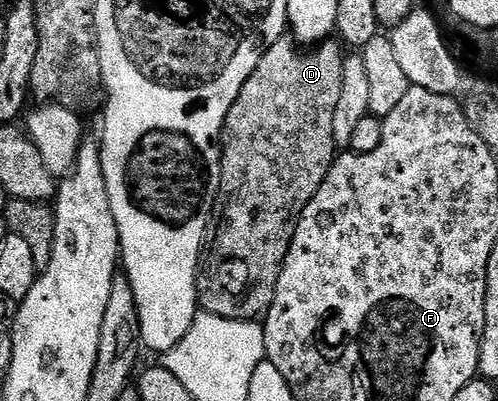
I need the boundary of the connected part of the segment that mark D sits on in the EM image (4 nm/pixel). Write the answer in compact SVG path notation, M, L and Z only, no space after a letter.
M282 40L276 42L274 46L268 47L265 55L259 60L255 72L251 72L247 84L243 84L235 104L231 104L231 112L227 112L225 130L221 134L221 187L217 193L215 225L210 229L205 239L201 251L201 264L197 272L197 301L204 313L247 322L260 319L268 314L271 304L275 300L275 288L279 284L279 272L281 271L281 265L285 262L287 252L291 248L297 219L307 208L307 204L313 199L315 192L319 192L327 172L333 167L333 159L339 153L335 138L332 135L332 129L334 127L335 108L338 107L339 96L343 92L343 64L347 54L345 50L344 52L341 51L343 46L340 41L333 41L326 40L316 48L302 48L296 41Z

